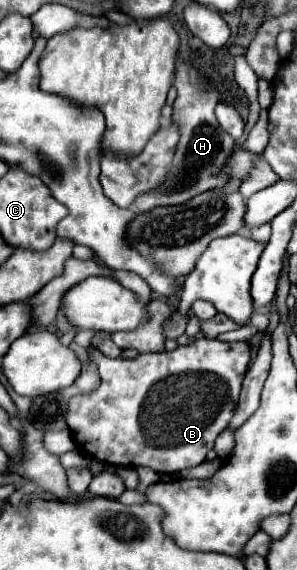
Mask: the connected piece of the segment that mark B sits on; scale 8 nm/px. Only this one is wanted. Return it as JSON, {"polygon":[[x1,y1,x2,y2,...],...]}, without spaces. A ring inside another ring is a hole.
{"polygon":[[198,339,192,345,186,347,178,347,174,351,162,351,162,353,142,353,136,359,110,359,104,353,100,353,98,349,92,351,92,359,98,363,98,371,102,377,102,383,96,391,88,393,88,395,76,395,68,401,68,413,66,413,66,423,76,439,76,443,92,457,96,457,102,463,108,465,116,465,116,467,150,467,156,473,180,473,182,469,188,467,196,467,206,459,206,453,214,447,214,441,218,437,218,433,222,433,228,427,228,421,234,415,236,403,238,403,238,369,240,369,240,389,242,389,242,381,244,381,244,373,248,369,250,363,250,347,246,343,226,343,226,341,218,341,218,339]]}

